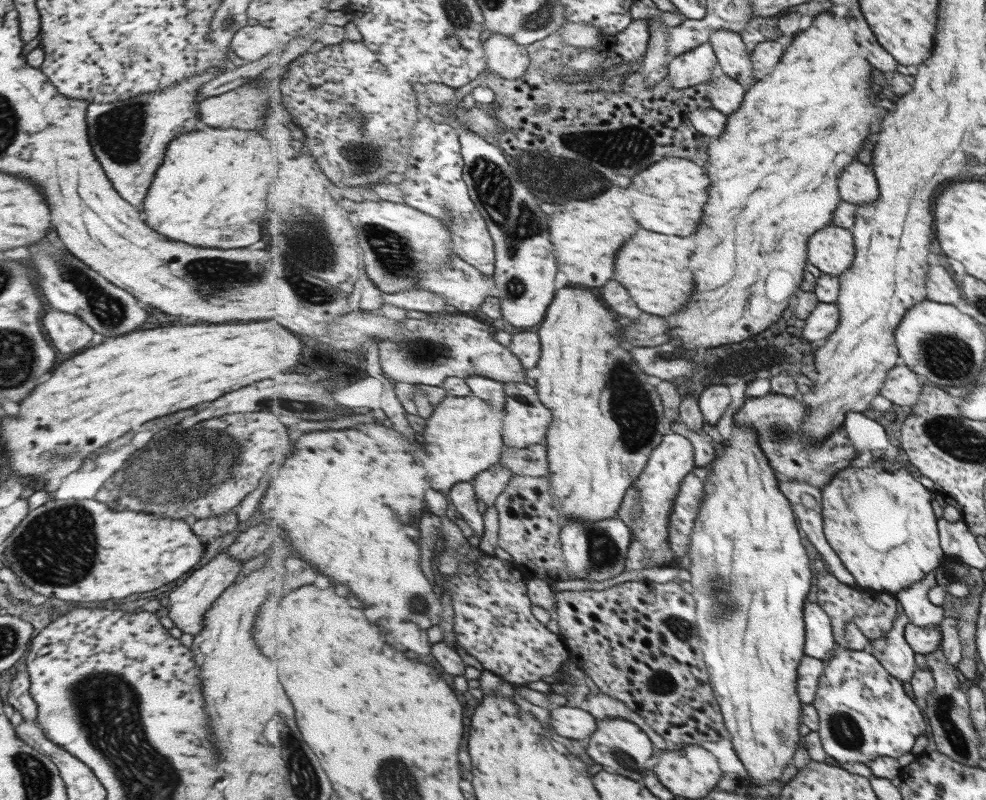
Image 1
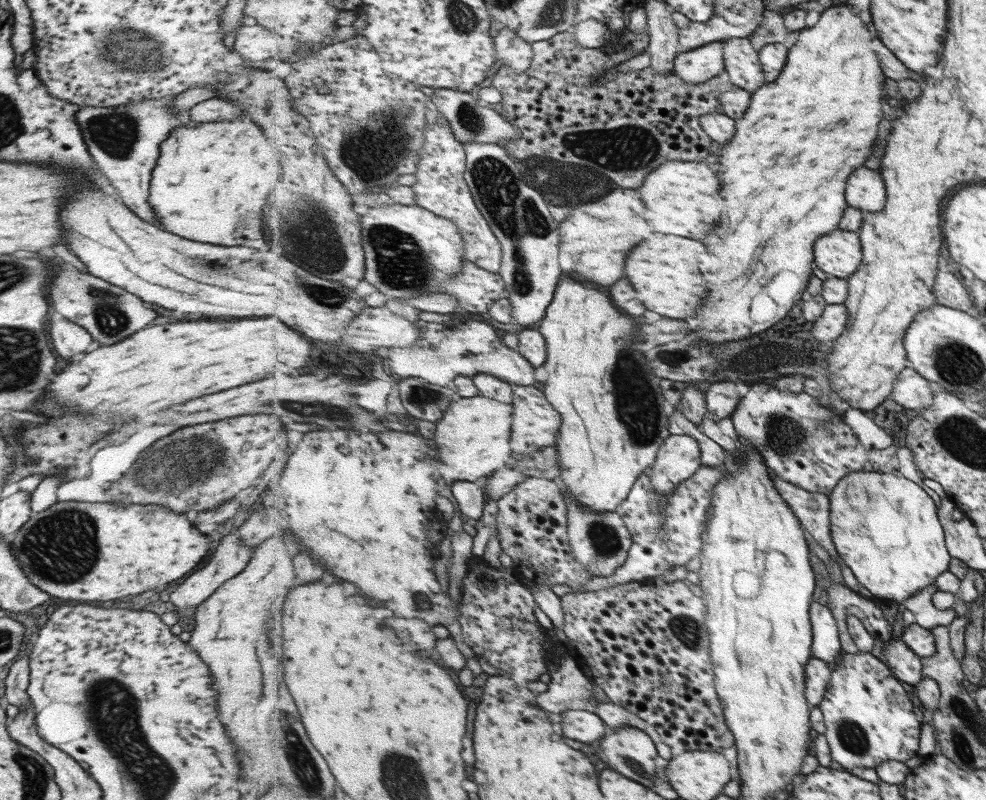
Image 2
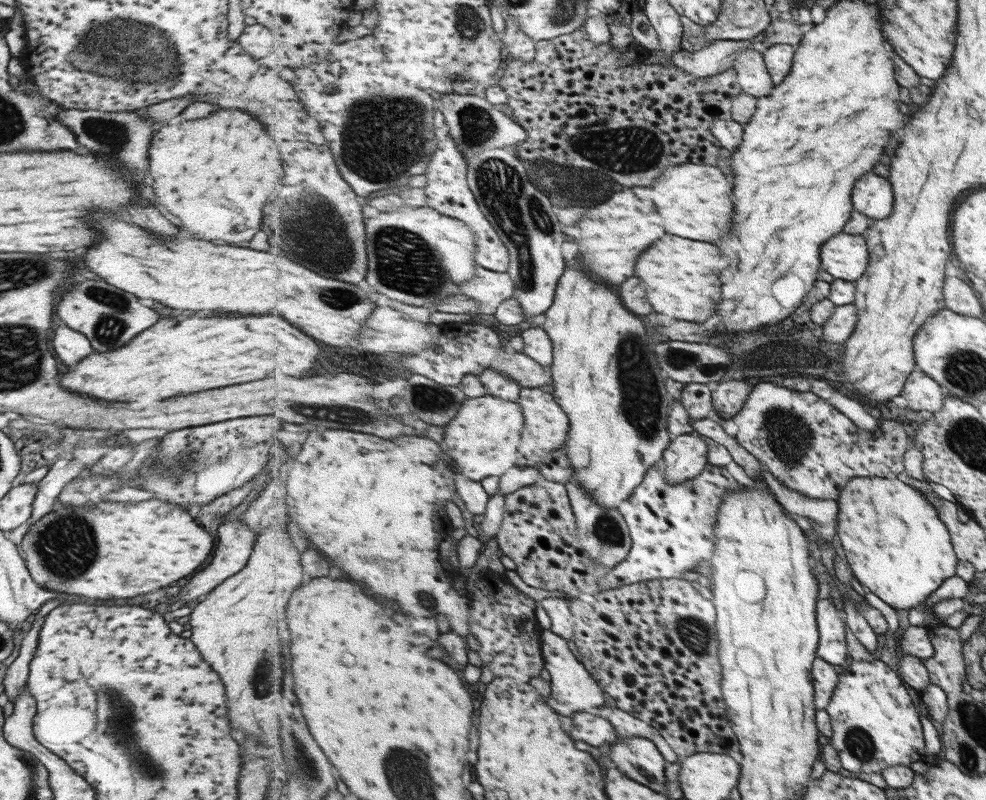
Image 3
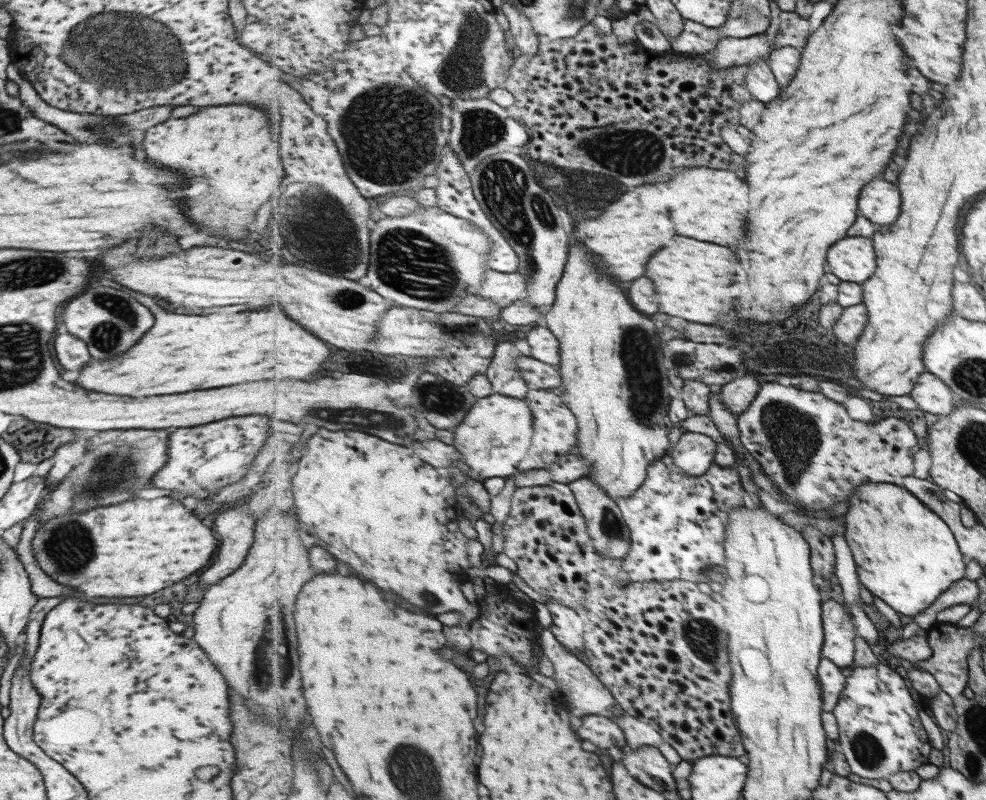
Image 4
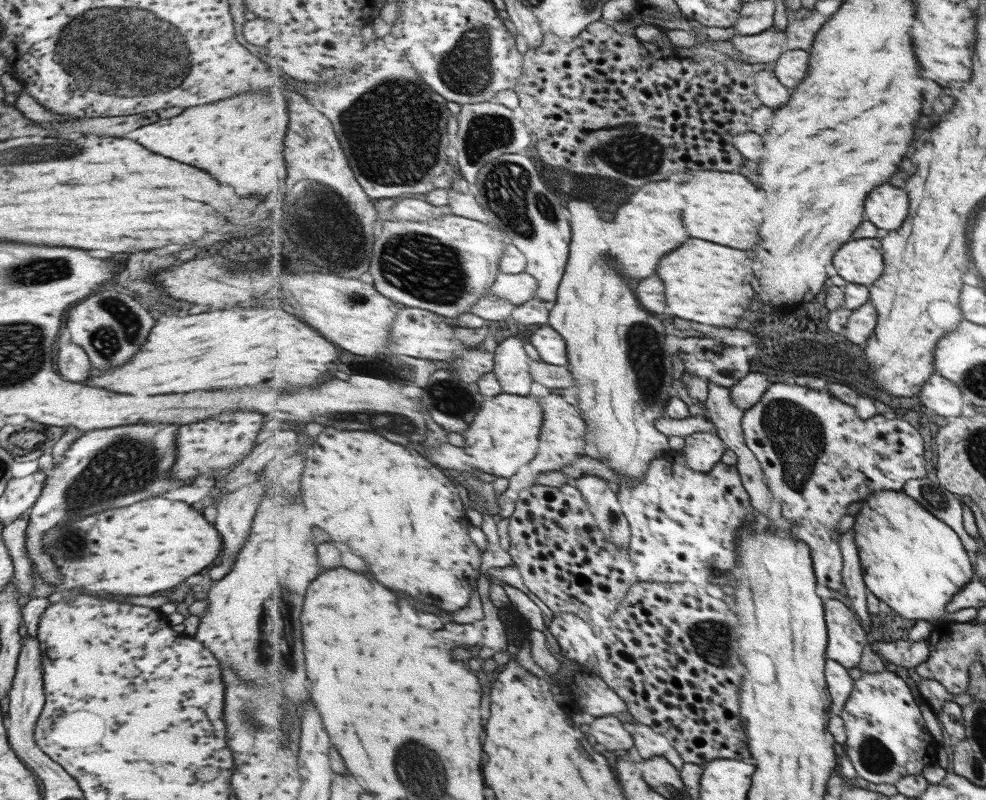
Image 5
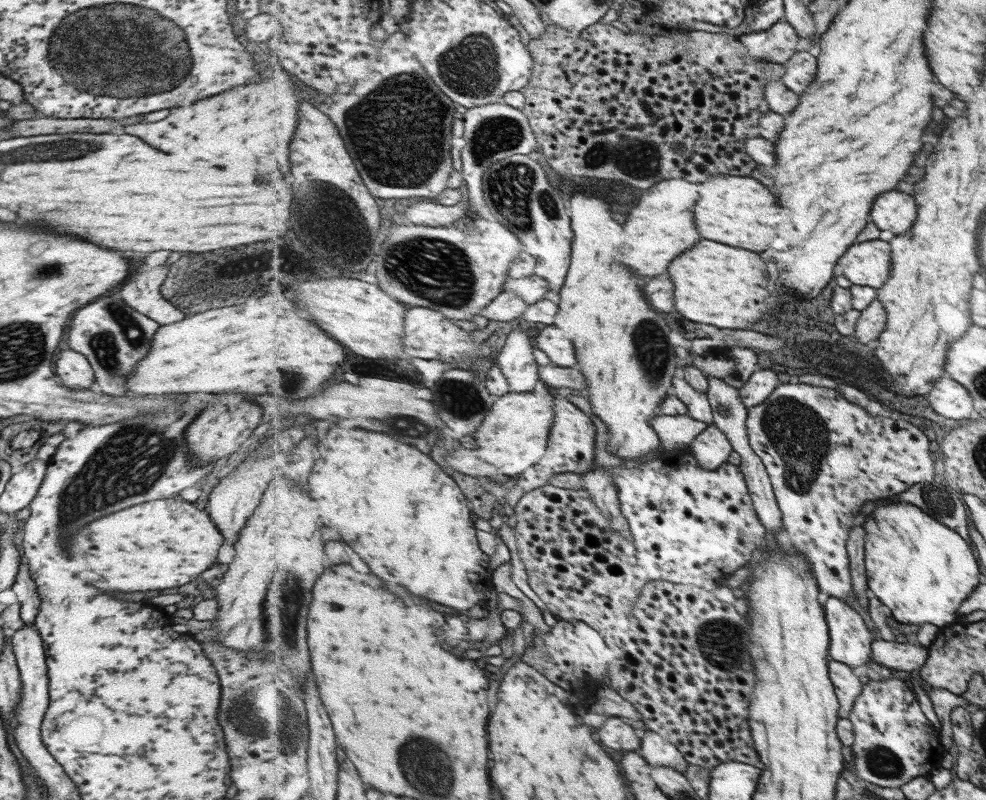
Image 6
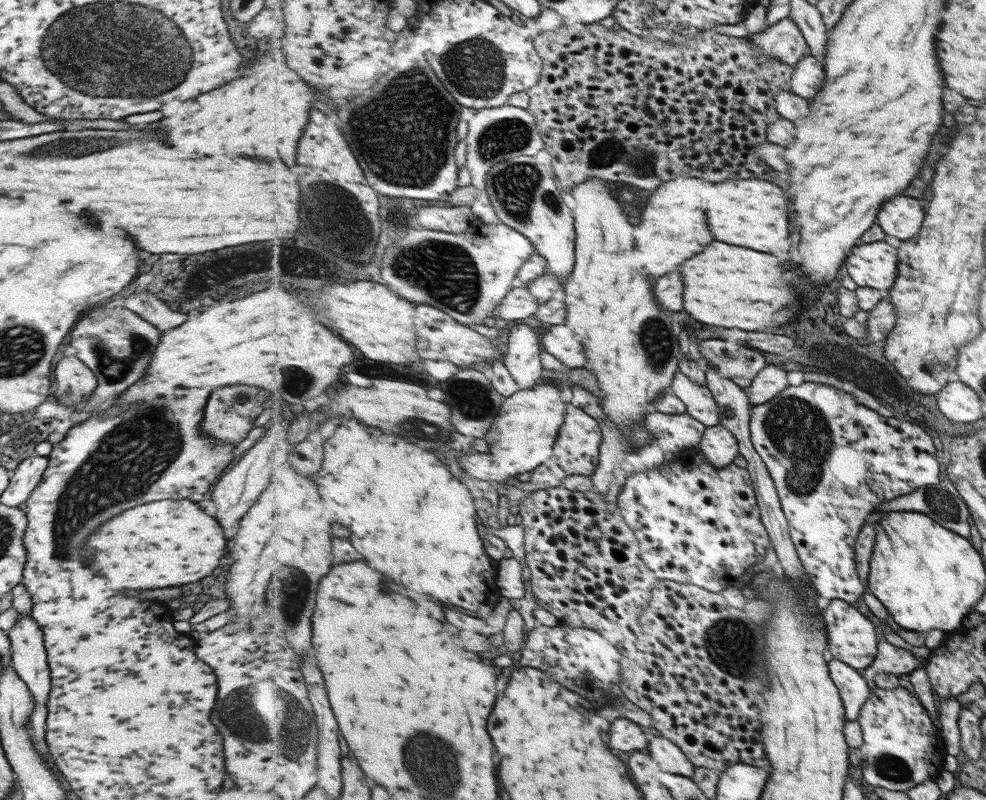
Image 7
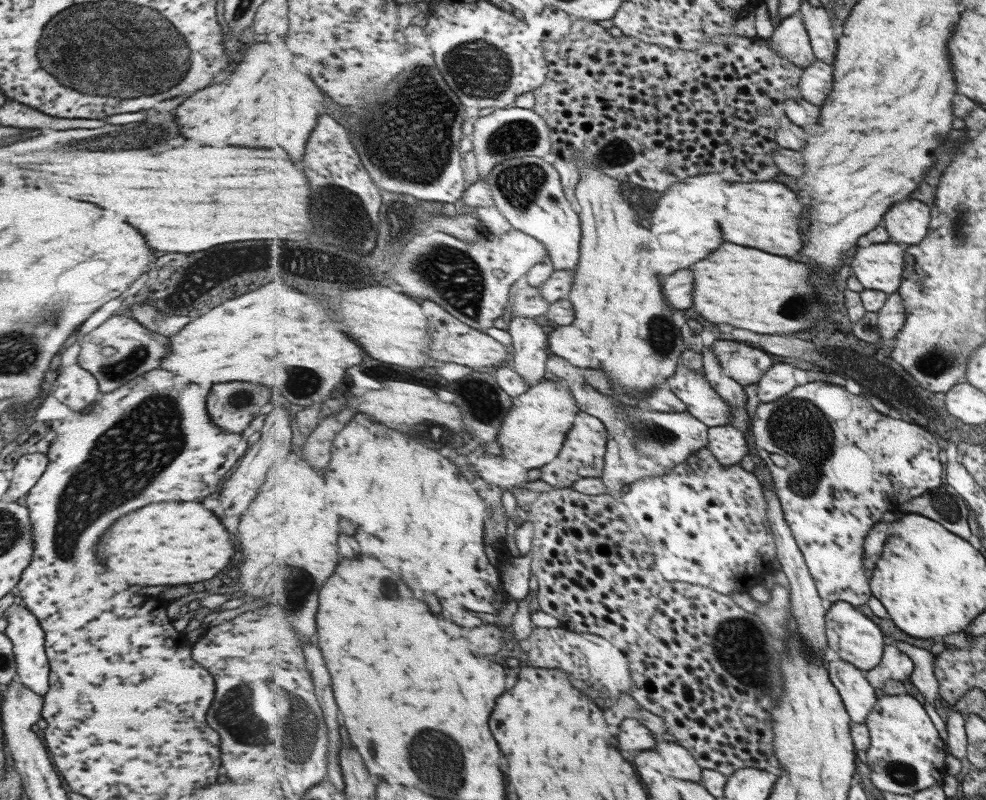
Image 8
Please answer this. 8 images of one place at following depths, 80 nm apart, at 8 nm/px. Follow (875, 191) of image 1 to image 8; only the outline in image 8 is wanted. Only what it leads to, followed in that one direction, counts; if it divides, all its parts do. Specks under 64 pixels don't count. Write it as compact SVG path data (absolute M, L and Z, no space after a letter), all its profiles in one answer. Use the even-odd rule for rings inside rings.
M913 198L893 205L884 217L893 242L907 245L921 244L930 232L931 221L932 207Z

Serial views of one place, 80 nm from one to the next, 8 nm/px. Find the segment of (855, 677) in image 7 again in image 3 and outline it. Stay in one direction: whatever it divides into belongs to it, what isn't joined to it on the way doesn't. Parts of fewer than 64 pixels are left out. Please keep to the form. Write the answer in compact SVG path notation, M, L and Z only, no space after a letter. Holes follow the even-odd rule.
M818 658L814 662L814 685L816 690L816 706L818 710L826 709L830 706L834 693L840 681L840 668Z

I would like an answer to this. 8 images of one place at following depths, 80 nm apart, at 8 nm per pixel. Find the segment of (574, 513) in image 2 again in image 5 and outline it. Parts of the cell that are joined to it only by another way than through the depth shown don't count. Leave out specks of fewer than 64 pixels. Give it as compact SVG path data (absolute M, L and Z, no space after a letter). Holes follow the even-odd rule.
M597 475L582 476L578 478L578 484L575 488L579 488L581 494L588 500L598 522L598 529L604 534L606 541L615 543L619 548L629 546L632 530L630 522L623 512L618 494L609 488L609 484L604 478Z

